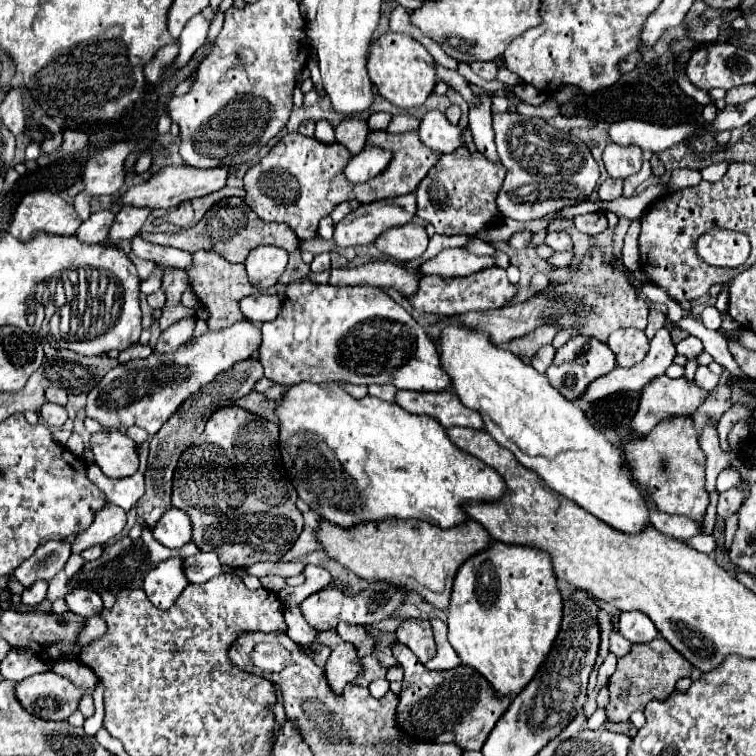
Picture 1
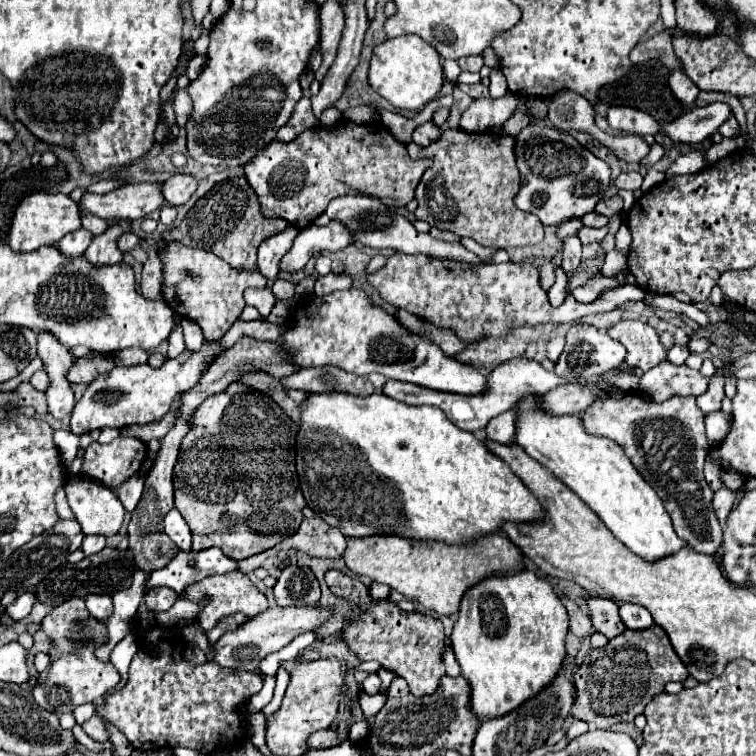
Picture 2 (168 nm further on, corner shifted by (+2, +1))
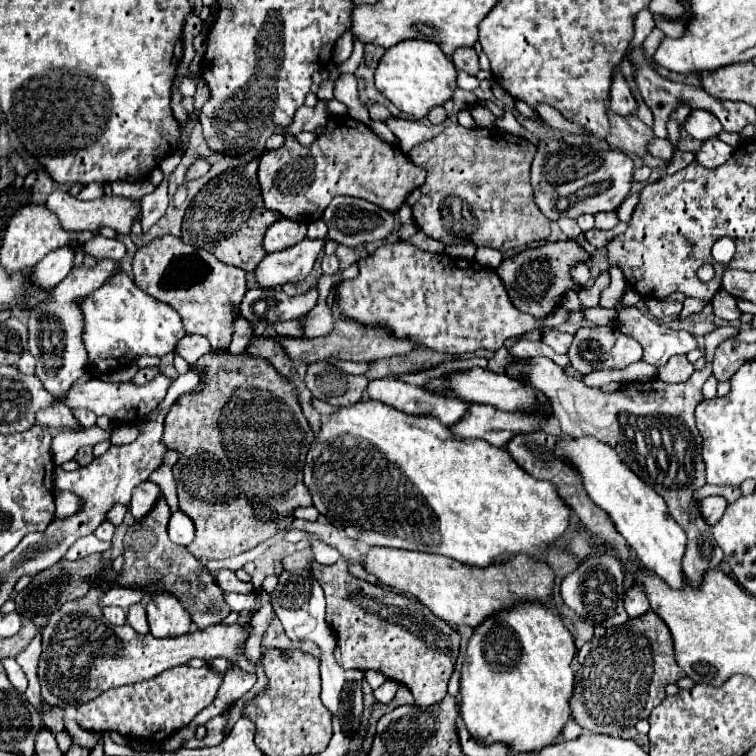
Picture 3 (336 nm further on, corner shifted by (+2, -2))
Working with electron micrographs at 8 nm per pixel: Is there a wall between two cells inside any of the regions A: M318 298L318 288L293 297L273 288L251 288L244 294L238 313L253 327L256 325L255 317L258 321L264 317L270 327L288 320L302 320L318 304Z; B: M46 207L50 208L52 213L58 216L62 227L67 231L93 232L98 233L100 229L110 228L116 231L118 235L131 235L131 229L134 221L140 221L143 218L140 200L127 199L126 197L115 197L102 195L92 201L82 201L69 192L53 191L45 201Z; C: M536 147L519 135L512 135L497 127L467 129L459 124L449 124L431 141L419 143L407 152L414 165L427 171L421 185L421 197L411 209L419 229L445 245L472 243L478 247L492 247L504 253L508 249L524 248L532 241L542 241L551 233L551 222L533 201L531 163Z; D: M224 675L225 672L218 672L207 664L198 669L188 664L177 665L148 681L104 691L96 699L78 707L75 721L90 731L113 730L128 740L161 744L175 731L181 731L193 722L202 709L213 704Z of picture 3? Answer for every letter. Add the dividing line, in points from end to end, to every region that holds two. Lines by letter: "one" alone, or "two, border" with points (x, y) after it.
A: one
B: one
C: one
D: one

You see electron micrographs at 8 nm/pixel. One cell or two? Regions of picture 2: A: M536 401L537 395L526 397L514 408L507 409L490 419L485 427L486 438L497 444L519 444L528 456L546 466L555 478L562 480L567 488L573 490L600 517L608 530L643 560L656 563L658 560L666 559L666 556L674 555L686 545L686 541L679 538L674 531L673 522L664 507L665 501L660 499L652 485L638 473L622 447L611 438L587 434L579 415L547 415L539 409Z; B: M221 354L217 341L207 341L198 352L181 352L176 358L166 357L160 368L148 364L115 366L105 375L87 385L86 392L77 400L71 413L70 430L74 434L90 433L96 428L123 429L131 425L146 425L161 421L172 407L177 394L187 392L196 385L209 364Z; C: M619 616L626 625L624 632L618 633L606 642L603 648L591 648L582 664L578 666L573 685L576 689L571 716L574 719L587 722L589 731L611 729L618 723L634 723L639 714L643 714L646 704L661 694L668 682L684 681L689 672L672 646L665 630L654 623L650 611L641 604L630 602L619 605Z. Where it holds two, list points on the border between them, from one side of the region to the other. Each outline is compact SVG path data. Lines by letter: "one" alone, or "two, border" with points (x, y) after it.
A: two, border (515, 406), (518, 410), (516, 415), (516, 433), (514, 435), (515, 442)
B: one
C: two, border (653, 623), (644, 628), (626, 628)

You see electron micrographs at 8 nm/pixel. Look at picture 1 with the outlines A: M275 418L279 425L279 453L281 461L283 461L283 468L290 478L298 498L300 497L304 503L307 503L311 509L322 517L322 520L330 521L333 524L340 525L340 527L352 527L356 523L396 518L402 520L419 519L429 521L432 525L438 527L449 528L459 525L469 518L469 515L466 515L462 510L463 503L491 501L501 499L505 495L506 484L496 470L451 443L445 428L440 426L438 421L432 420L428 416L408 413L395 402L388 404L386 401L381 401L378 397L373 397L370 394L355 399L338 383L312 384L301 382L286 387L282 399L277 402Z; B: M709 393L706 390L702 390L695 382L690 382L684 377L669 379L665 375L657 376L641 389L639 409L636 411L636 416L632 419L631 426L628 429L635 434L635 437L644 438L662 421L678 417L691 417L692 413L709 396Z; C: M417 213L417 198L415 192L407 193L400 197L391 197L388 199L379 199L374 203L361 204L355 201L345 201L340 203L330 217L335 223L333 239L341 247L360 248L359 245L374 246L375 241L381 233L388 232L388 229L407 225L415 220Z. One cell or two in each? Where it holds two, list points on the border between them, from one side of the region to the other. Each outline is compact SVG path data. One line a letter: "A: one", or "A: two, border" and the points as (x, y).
A: one
B: one
C: two, border (361, 204), (348, 214), (335, 224)

